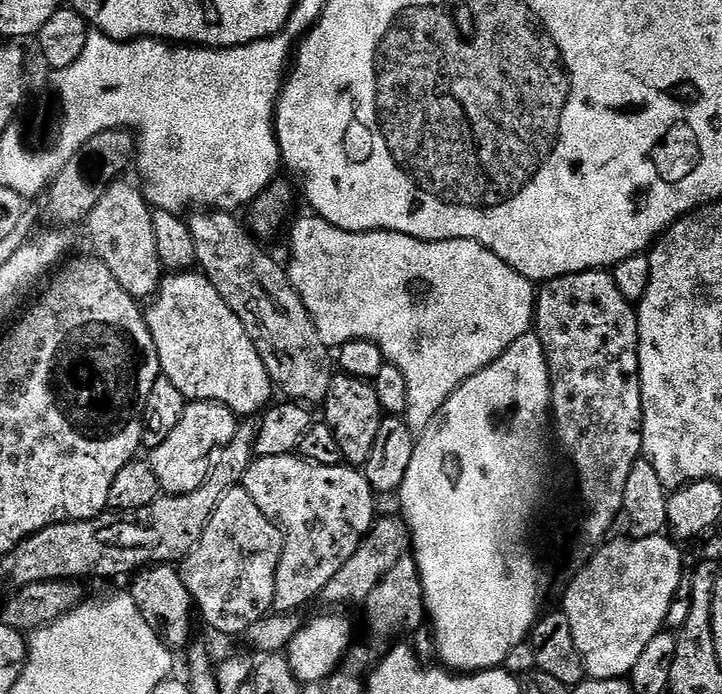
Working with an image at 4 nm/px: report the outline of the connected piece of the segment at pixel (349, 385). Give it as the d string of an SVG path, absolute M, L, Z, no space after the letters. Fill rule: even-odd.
M343 374L333 375L332 385L328 391L328 397L323 402L322 411L324 411L323 423L331 428L338 442L343 463L348 466L367 464L370 450L374 450L374 438L378 438L380 422L386 416L384 409L380 406L375 383Z

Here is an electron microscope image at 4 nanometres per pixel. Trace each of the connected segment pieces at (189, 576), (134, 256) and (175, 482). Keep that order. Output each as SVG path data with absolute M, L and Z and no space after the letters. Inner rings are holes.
M237 486L228 489L227 494L218 502L206 530L202 530L202 538L191 552L184 557L178 571L184 579L186 590L190 590L192 603L204 615L204 620L216 632L224 636L236 636L247 633L254 622L273 611L274 590L276 589L276 571L280 565L280 554L284 547L284 538L280 529L273 524L262 510L258 510L258 502L250 498L250 494Z
M118 178L109 186L102 198L98 198L98 206L90 210L86 227L88 236L92 239L92 248L95 259L102 260L110 274L118 278L118 286L122 286L127 292L141 294L140 292L155 293L159 289L162 279L162 265L158 258L158 245L154 239L154 222L152 221L153 209L144 201L141 189L135 183L124 180L128 178Z
M210 400L185 403L178 426L170 430L170 438L166 438L162 446L151 449L150 452L150 463L161 489L169 496L185 496L202 487L210 475L208 459L212 455L215 457L233 440L237 427L236 413L230 411L225 404L214 404Z

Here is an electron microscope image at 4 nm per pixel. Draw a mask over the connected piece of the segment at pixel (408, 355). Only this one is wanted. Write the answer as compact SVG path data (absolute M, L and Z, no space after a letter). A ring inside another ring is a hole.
M307 214L292 228L292 261L287 261L288 280L294 290L302 298L322 342L327 345L339 346L351 340L373 340L379 346L387 363L393 364L406 378L408 387L408 406L406 423L413 433L422 434L439 417L448 399L465 384L472 376L478 374L488 364L494 363L507 348L518 342L518 338L529 335L533 331L536 319L537 289L533 281L518 274L502 258L492 253L492 249L484 248L476 240L416 240L413 236L397 232L347 232L330 222L320 219L315 214Z

